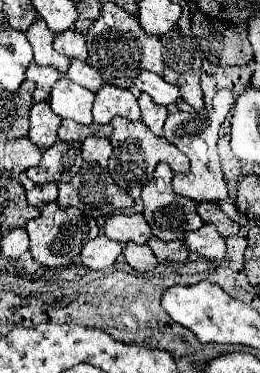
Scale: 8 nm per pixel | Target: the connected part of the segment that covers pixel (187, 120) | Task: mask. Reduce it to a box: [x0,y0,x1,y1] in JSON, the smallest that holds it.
[163,111,227,203]

